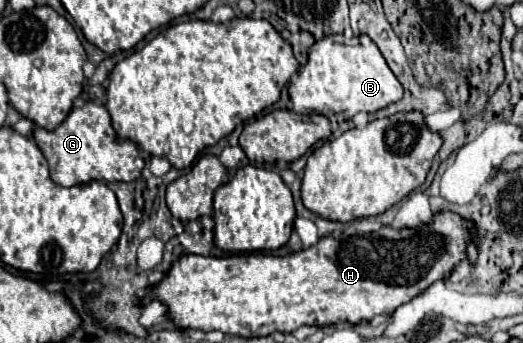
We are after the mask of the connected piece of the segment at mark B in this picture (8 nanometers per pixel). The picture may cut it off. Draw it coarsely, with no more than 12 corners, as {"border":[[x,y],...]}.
{"border":[[369,36],[313,44],[297,114],[377,112],[403,86]]}

